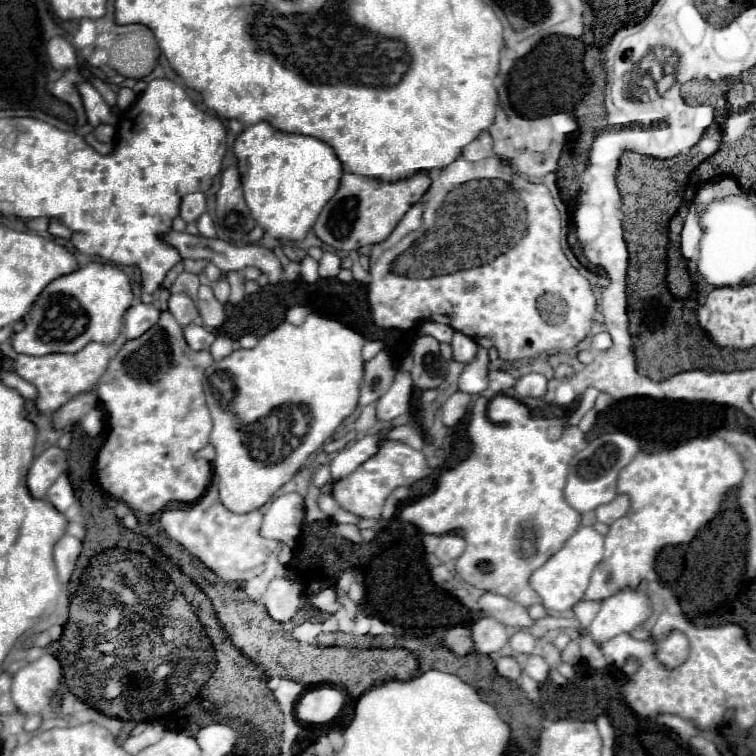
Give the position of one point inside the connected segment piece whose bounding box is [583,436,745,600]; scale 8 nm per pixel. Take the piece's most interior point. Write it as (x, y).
(673, 493)

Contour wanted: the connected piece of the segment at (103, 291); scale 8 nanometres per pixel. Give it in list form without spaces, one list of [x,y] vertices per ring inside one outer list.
[[[89,262],[47,284],[29,314],[25,314],[25,328],[13,334],[13,350],[19,354],[45,356],[53,352],[79,352],[89,342],[113,342],[121,332],[121,320],[131,300],[131,284],[123,270],[113,264]]]

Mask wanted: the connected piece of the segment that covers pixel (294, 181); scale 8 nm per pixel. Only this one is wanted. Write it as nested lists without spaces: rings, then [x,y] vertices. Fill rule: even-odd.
[[[259,122],[237,136],[233,152],[241,172],[245,202],[255,222],[273,238],[303,240],[319,210],[335,194],[343,174],[343,166],[331,146],[313,136],[287,134],[275,130],[269,122]]]

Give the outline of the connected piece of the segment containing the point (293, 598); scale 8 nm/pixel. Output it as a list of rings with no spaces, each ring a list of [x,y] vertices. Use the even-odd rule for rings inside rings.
[[[277,578],[269,584],[263,604],[275,622],[287,622],[297,614],[301,604],[301,586],[287,578]]]

